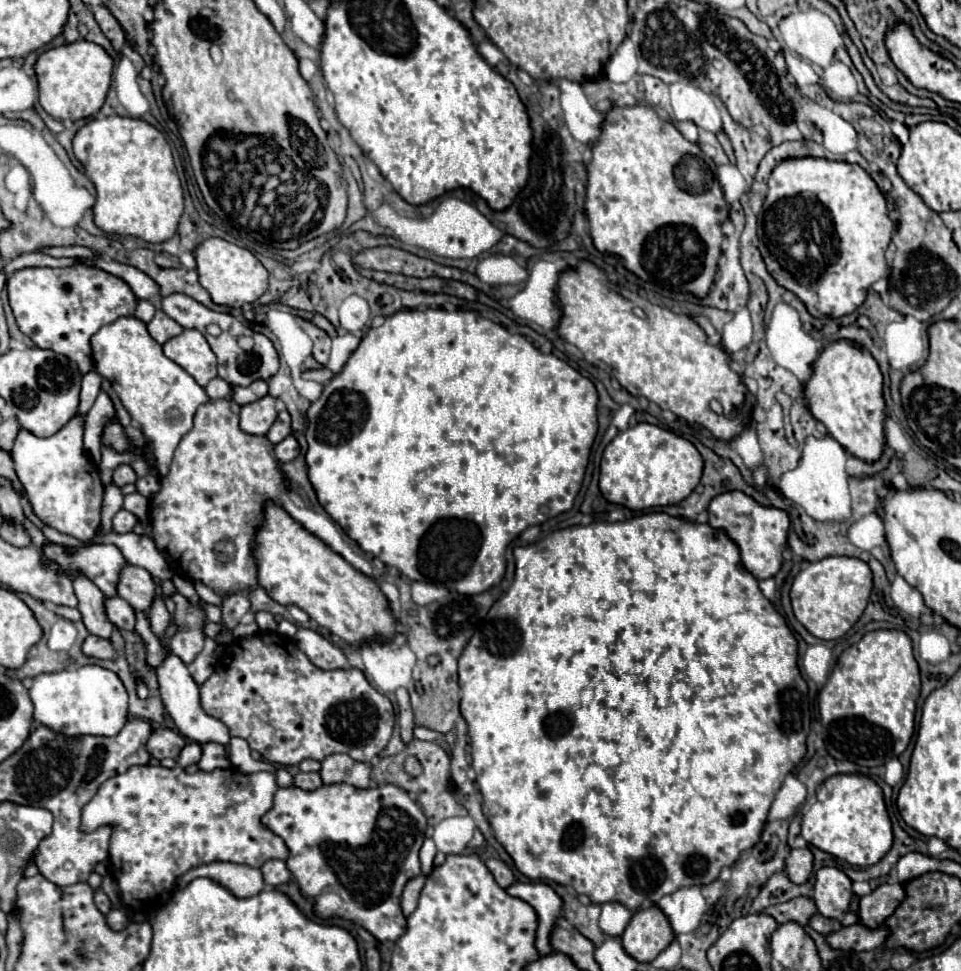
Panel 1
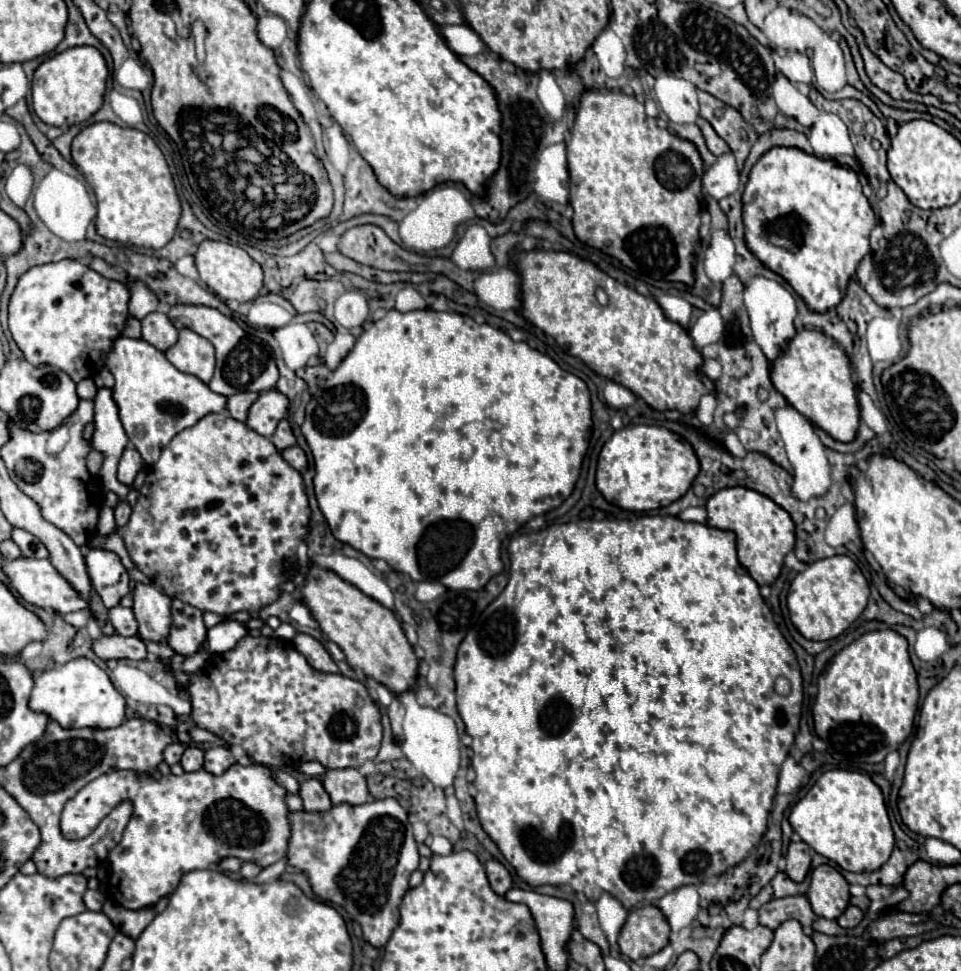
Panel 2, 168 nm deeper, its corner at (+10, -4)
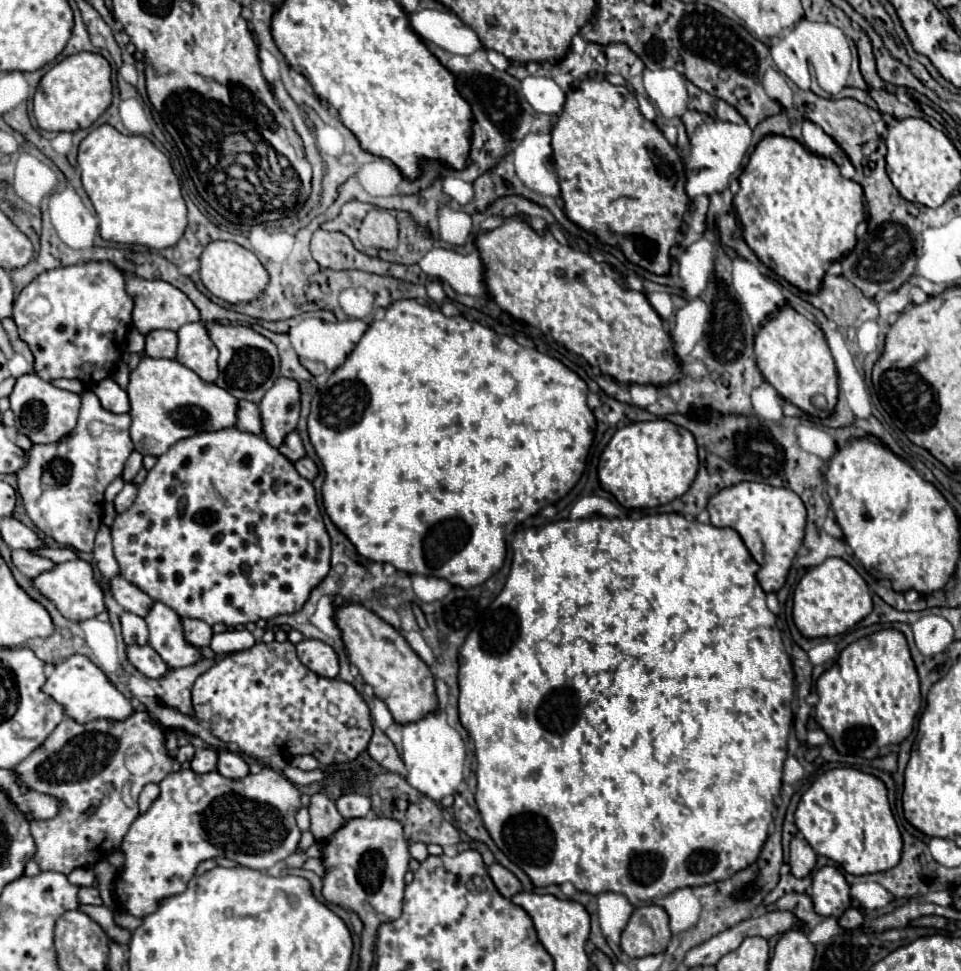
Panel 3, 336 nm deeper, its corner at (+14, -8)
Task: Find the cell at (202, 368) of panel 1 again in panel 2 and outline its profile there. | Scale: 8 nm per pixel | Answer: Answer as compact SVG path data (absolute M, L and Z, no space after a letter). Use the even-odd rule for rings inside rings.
M191 329L179 331L179 341L165 351L167 359L183 373L199 377L203 383L209 383L215 371L215 349L211 341L197 335Z

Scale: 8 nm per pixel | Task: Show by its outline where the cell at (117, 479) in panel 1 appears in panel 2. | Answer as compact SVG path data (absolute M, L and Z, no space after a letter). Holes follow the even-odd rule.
M125 447L121 459L119 459L119 481L125 485L133 485L135 475L139 473L139 469L143 467L143 459L137 453L137 449L133 447Z

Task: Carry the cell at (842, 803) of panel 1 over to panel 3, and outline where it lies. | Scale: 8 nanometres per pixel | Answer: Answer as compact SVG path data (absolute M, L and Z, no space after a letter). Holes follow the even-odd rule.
M837 767L803 793L795 811L795 825L815 853L835 861L851 875L871 875L887 871L899 863L901 835L893 819L883 781L851 767Z

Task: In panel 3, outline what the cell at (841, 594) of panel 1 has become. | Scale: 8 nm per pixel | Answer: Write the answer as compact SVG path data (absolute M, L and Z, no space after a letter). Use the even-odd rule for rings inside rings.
M829 557L821 565L809 569L793 593L793 621L803 637L835 637L851 629L873 609L871 593L863 577L843 559Z

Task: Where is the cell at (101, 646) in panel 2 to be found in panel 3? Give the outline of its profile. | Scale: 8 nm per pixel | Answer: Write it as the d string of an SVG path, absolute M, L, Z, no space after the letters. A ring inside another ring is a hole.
M127 645L127 659L131 665L135 665L143 675L157 679L167 673L165 661L157 657L157 653L149 645Z

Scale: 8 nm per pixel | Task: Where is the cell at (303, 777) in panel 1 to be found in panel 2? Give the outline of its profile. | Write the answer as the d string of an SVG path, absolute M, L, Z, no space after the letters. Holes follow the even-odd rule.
M303 779L299 795L301 795L301 799L305 803L305 809L309 813L315 813L315 811L321 813L321 811L333 807L333 803L329 799L329 793L325 793L319 779Z

